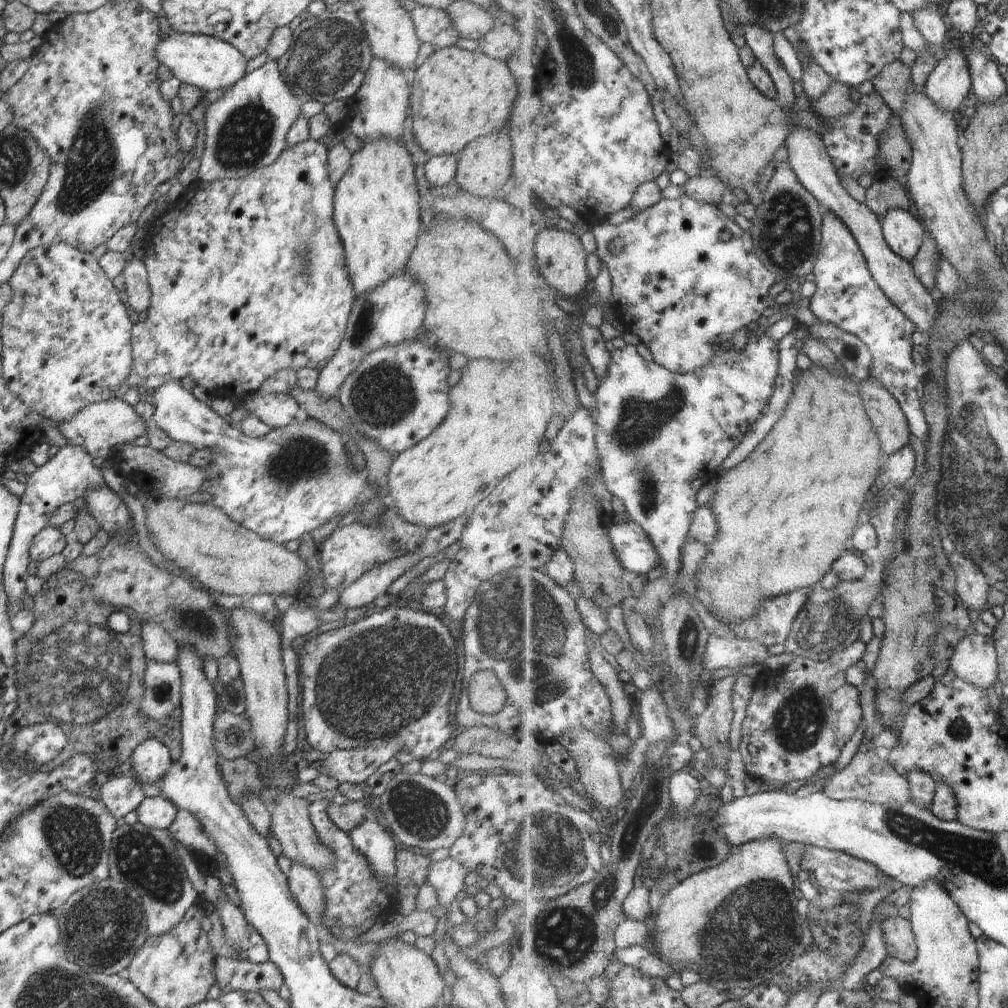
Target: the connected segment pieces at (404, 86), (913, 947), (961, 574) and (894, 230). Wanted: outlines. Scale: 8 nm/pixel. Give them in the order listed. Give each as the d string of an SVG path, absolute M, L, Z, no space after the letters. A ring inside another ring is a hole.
M373 57L360 88L354 96L346 100L348 115L338 127L333 127L321 141L328 149L336 144L343 144L342 133L344 131L351 132L360 141L380 137L402 141L406 110L410 104L411 92L409 88L404 72L383 58Z
M902 916L886 919L884 922L889 955L906 963L914 963L919 958L919 944L911 920Z
M956 552L949 559L956 570L958 594L962 602L968 604L968 610L989 608L992 585L986 572L982 572L982 568L976 562Z
M894 208L883 219L884 233L890 247L902 258L913 261L926 243L926 228L904 208Z

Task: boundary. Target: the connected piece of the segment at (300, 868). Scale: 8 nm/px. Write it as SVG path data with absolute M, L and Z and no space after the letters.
M292 862L290 872L288 872L287 880L292 892L292 896L296 898L296 902L302 912L306 916L316 916L322 921L324 916L324 888L320 882L320 877L316 870L300 864L300 862Z

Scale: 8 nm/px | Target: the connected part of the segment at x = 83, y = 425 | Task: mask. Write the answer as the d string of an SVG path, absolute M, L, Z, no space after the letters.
M111 398L85 406L69 421L58 423L56 426L60 434L66 438L68 445L84 447L92 458L101 456L108 460L113 457L115 446L134 442L139 436L144 436L149 424L150 422L145 422L143 418L140 418L134 407L122 398Z

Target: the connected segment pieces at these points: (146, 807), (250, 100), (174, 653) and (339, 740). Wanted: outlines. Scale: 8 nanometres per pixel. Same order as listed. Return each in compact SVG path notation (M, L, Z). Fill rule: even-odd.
M162 795L153 798L146 797L136 810L140 824L157 830L167 830L178 812L176 806Z
M269 59L262 67L244 75L221 98L204 107L205 113L202 118L205 126L205 146L200 157L198 180L208 182L216 179L244 178L254 169L263 169L264 166L272 164L282 151L288 148L285 138L295 118L301 115L300 106L299 98L292 94L284 82L277 61Z
M143 622L141 624L143 650L147 660L152 662L178 662L178 646L160 624Z
M392 604L382 612L372 617L364 618L348 624L343 628L328 631L310 640L301 641L297 645L298 665L299 665L299 685L300 685L300 713L304 719L306 739L312 748L322 753L330 754L334 750L354 749L360 747L377 747L386 739L398 738L402 742L403 750L400 750L394 758L402 766L412 761L425 761L437 755L445 749L451 740L456 728L456 722L450 718L449 703L453 696L455 681L458 676L458 655L456 654L455 640L452 638L450 630L442 621L423 610L414 610L408 604Z

